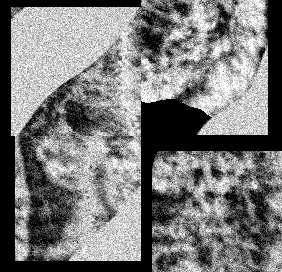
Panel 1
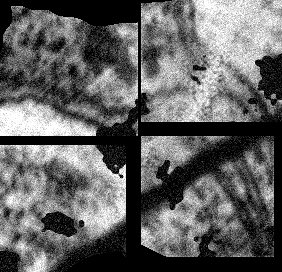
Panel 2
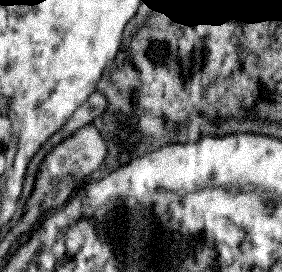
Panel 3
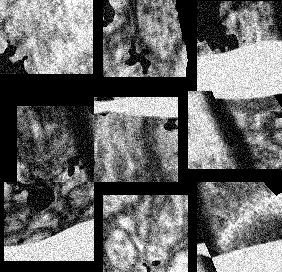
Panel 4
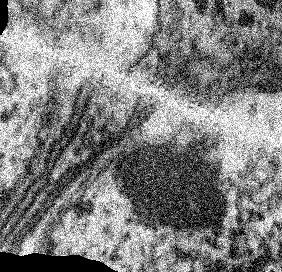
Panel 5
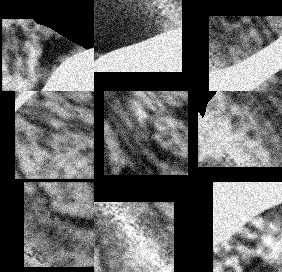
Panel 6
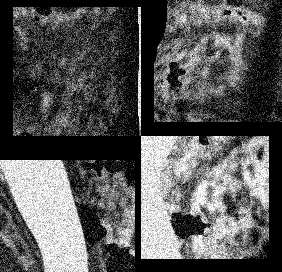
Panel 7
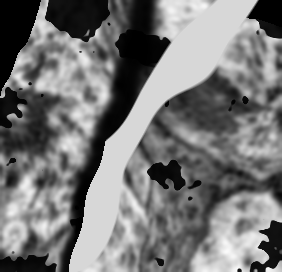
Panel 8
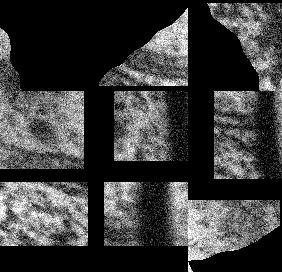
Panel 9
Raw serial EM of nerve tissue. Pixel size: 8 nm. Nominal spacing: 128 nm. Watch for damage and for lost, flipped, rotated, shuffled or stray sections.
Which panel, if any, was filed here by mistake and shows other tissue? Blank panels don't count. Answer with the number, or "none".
4

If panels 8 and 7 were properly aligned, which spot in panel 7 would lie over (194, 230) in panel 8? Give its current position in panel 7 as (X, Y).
(96, 110)

